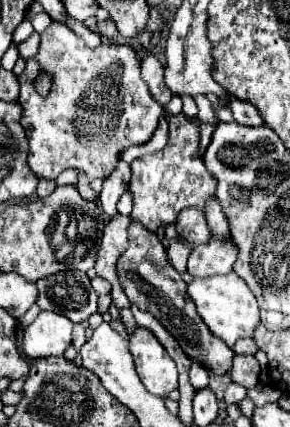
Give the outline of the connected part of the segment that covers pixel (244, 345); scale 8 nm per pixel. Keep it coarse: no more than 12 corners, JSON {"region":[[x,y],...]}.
{"region":[[241,339],[233,347],[235,355],[257,353],[253,339]]}

